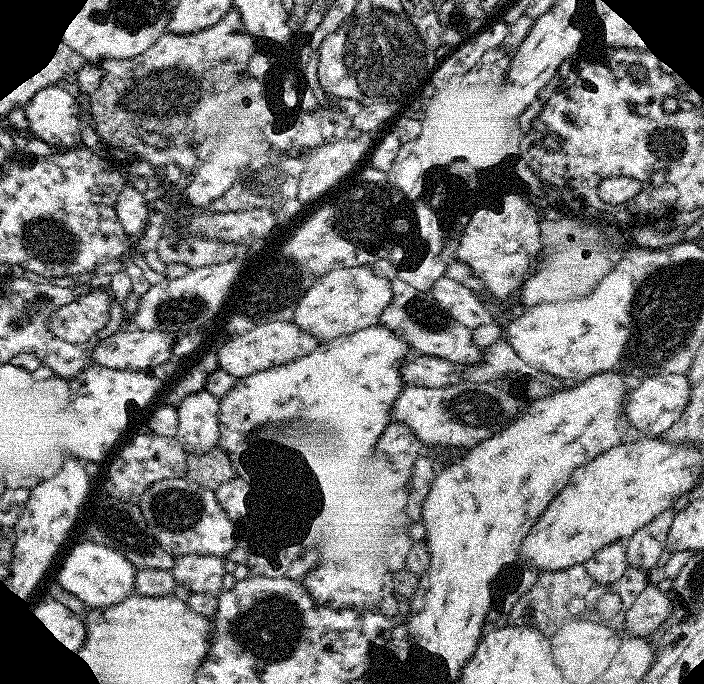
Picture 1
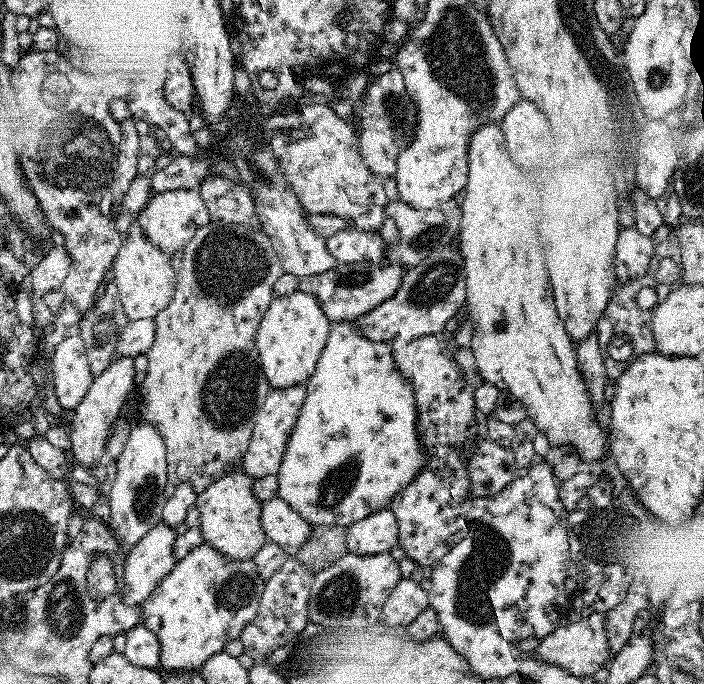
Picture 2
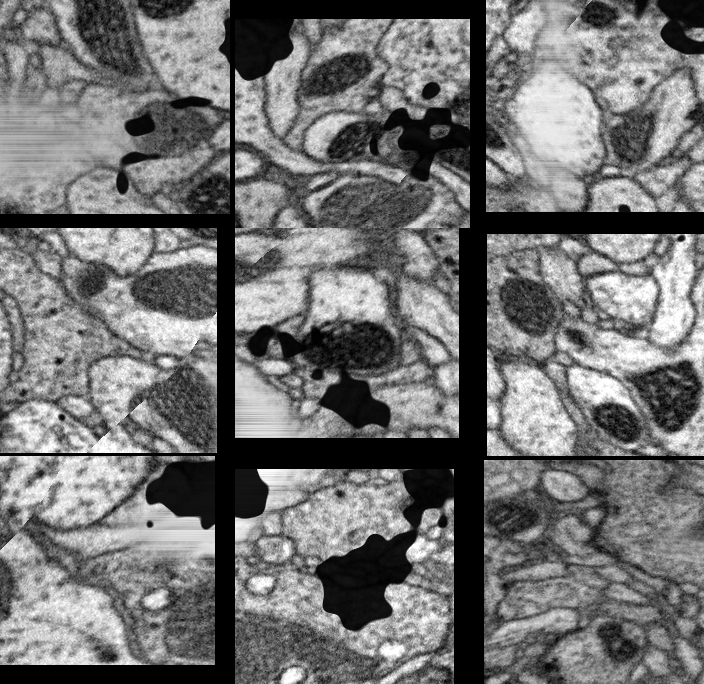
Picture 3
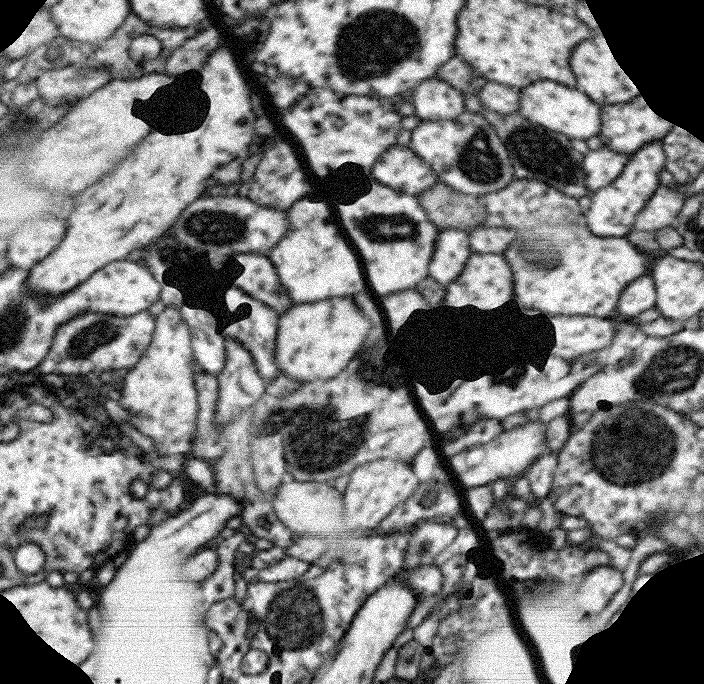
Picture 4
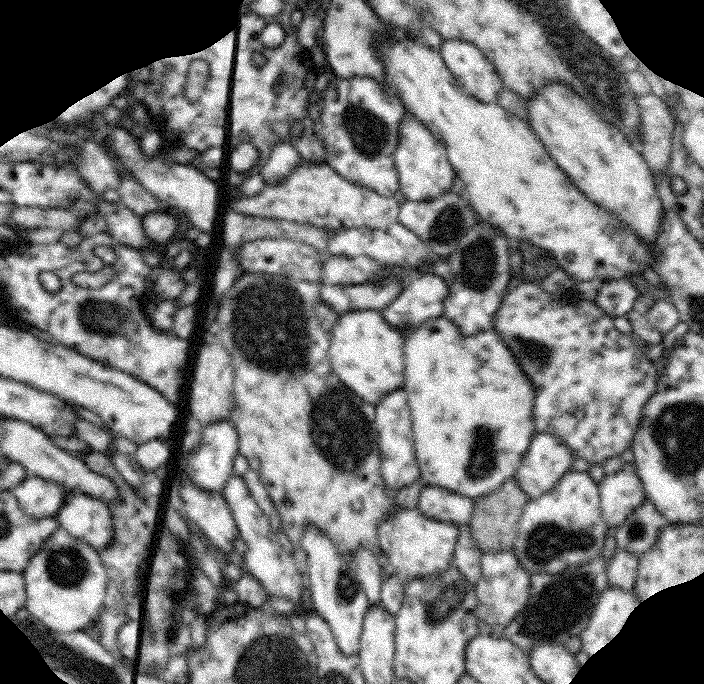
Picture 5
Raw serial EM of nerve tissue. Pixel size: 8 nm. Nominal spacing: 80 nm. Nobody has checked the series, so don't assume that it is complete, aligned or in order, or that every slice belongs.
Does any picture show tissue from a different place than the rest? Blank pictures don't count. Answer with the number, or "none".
3

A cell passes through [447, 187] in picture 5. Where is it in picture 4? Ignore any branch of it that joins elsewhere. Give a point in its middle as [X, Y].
[8, 336]

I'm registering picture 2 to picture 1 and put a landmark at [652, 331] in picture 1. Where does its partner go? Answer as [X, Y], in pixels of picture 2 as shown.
[470, 88]

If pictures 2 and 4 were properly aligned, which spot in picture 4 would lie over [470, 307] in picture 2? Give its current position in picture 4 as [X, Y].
[202, 187]

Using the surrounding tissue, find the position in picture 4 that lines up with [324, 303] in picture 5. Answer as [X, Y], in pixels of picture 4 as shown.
[283, 386]

